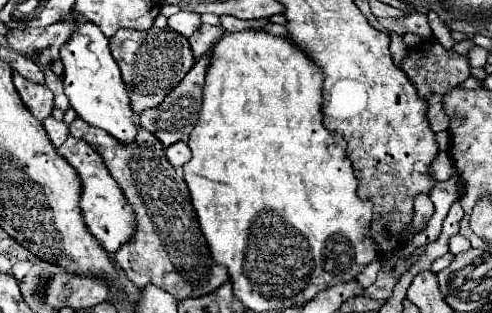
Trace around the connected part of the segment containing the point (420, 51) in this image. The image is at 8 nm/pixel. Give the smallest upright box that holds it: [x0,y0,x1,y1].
[401,39,475,131]

